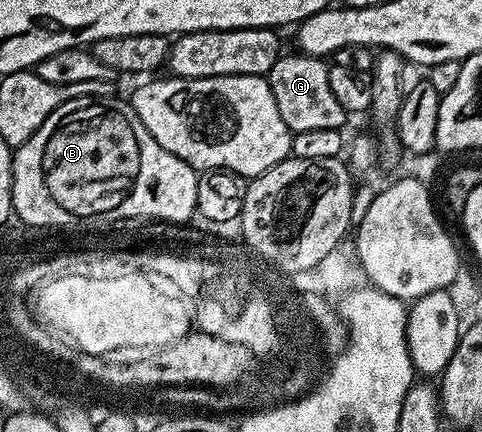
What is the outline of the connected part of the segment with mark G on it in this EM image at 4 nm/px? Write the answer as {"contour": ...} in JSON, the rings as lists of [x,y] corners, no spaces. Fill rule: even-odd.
{"contour":[[[294,53],[295,55],[280,54],[279,59],[273,65],[273,69],[267,72],[265,81],[271,86],[273,101],[277,101],[277,113],[281,113],[281,121],[285,121],[287,128],[292,133],[305,129],[340,129],[343,122],[349,119],[349,112],[343,108],[341,101],[337,101],[333,89],[329,86],[329,67],[322,58],[314,55]]]}

